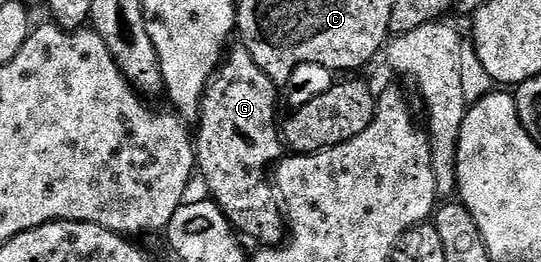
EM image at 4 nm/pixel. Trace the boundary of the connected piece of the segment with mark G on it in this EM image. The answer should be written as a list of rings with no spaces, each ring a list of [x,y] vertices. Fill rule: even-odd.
[[[234,49],[208,82],[200,105],[200,133],[198,129],[194,137],[198,169],[201,174],[204,172],[204,181],[212,192],[211,200],[241,234],[280,239],[286,233],[286,213],[270,180],[270,170],[286,153],[278,121],[276,125],[278,85],[254,63],[247,49]]]

